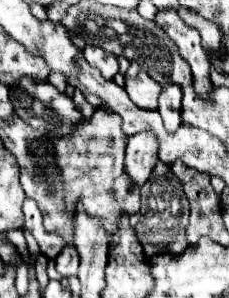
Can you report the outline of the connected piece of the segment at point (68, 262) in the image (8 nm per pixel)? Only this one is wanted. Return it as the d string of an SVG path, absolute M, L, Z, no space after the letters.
M65 247L57 257L55 257L55 269L63 275L63 277L71 277L75 275L79 267L79 257L77 257L77 251L73 247Z

